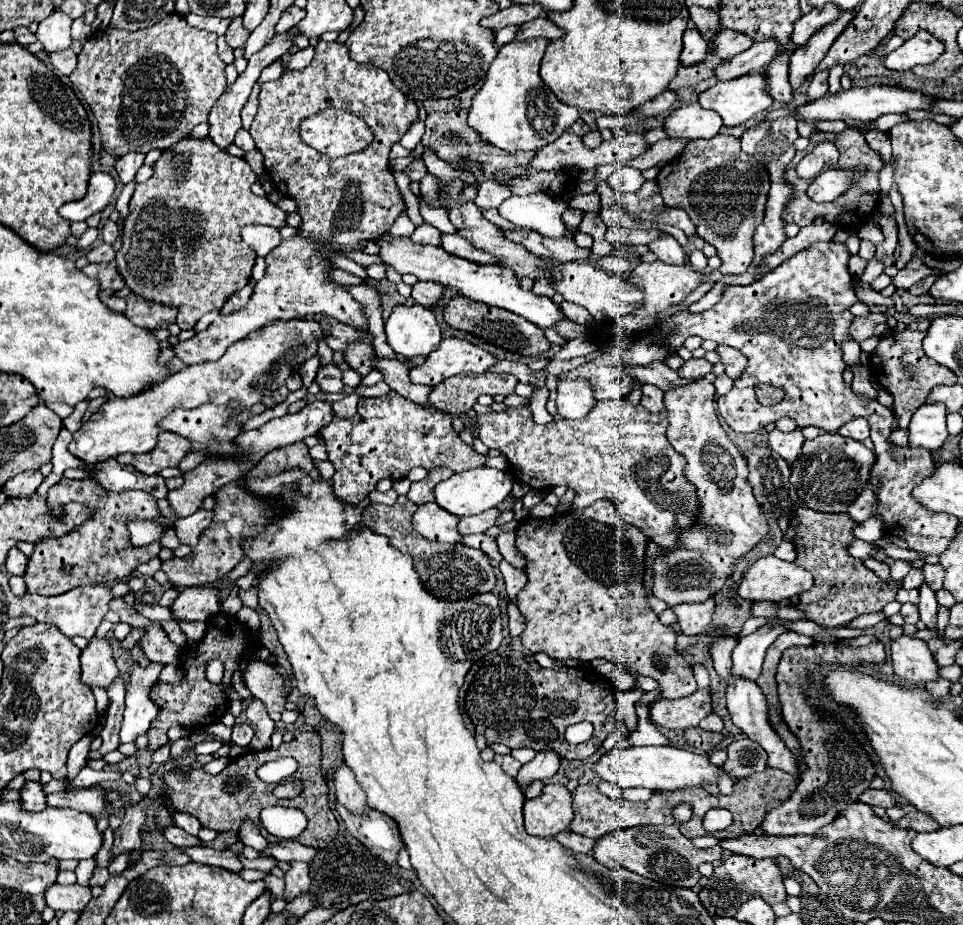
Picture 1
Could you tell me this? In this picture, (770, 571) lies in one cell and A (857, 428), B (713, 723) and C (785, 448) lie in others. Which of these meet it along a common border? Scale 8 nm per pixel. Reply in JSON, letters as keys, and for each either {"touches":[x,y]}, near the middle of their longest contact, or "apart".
{"A":"apart","B":"apart","C":"apart"}

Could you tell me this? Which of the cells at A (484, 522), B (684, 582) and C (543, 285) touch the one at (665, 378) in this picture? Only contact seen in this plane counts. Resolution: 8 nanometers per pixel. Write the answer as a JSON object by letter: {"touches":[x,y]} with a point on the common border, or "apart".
{"A":"apart","B":{"touches":[675,385]},"C":"apart"}

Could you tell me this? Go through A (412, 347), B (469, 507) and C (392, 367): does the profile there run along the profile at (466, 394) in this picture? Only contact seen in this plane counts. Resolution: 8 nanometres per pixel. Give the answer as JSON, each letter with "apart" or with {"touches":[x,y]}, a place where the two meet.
{"A":"apart","B":"apart","C":{"touches":[427,397]}}

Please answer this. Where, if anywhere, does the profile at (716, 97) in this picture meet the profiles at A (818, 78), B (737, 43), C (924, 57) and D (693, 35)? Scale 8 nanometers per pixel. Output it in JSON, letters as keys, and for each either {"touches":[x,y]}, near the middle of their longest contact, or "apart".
{"A":"apart","B":"apart","C":"apart","D":"apart"}

